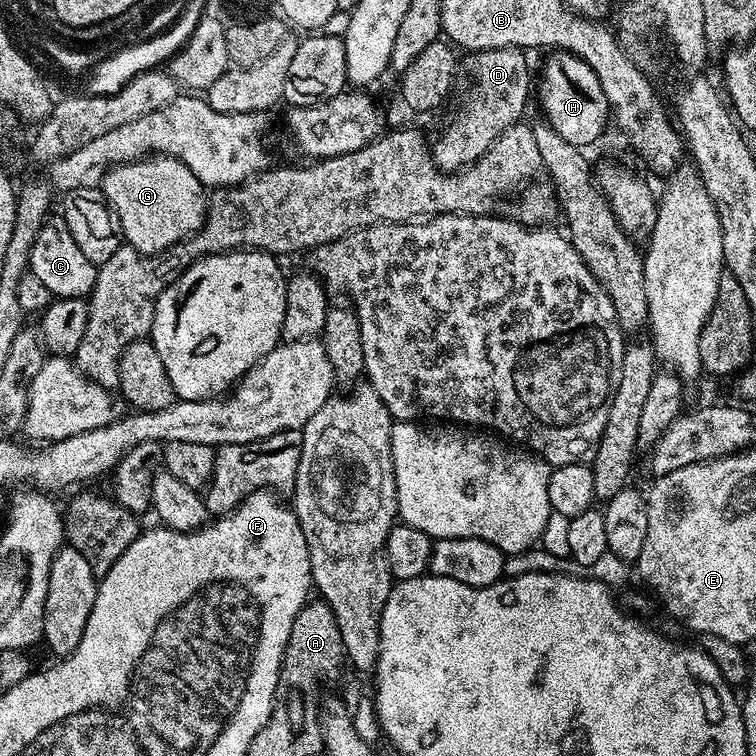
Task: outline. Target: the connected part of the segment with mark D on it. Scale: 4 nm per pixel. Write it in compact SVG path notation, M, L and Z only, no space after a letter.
M523 48L486 49L465 55L462 68L468 71L472 85L460 96L460 105L448 129L431 145L432 161L442 172L459 172L482 158L490 146L510 126L525 119L528 95L534 92L534 76L528 73L528 60Z

